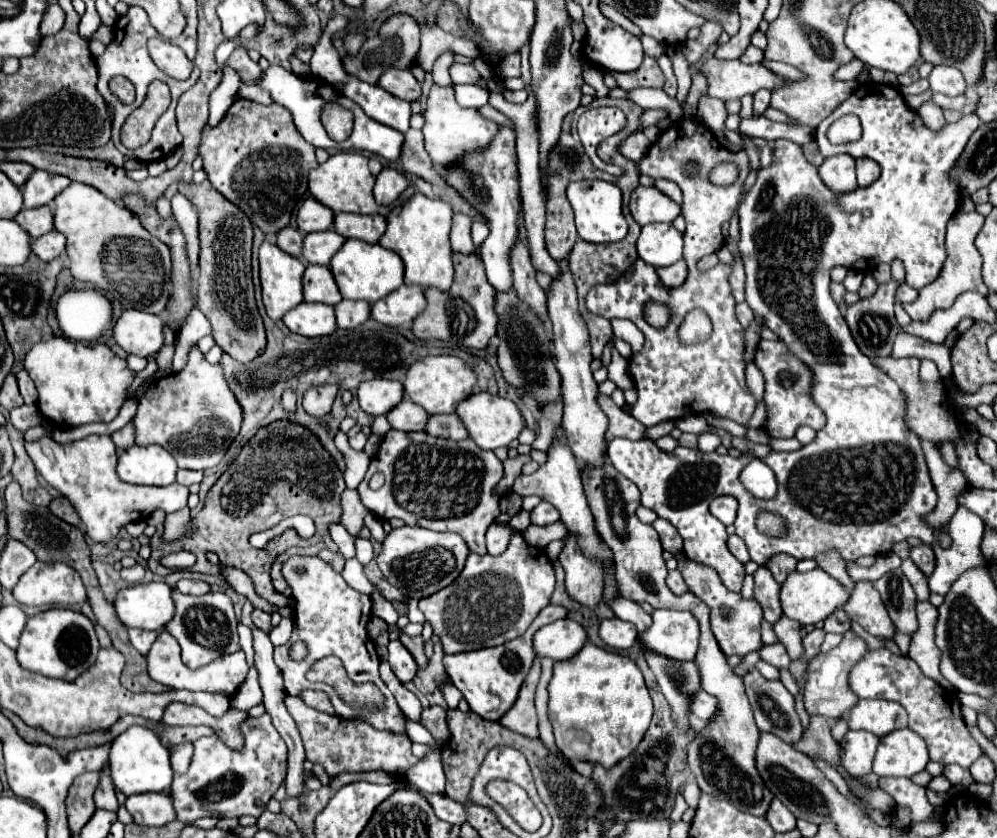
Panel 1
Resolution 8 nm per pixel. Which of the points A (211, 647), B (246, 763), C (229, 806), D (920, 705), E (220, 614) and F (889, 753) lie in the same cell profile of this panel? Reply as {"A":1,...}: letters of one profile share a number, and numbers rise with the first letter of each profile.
{"A":1,"B":2,"C":2,"D":3,"E":1,"F":4}

